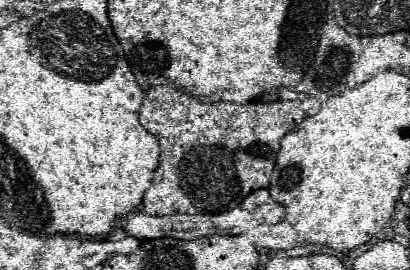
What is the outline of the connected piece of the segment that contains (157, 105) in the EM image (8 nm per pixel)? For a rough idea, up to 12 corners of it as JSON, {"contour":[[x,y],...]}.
{"contour":[[144,92],[146,214],[218,214],[270,186],[322,102]]}

